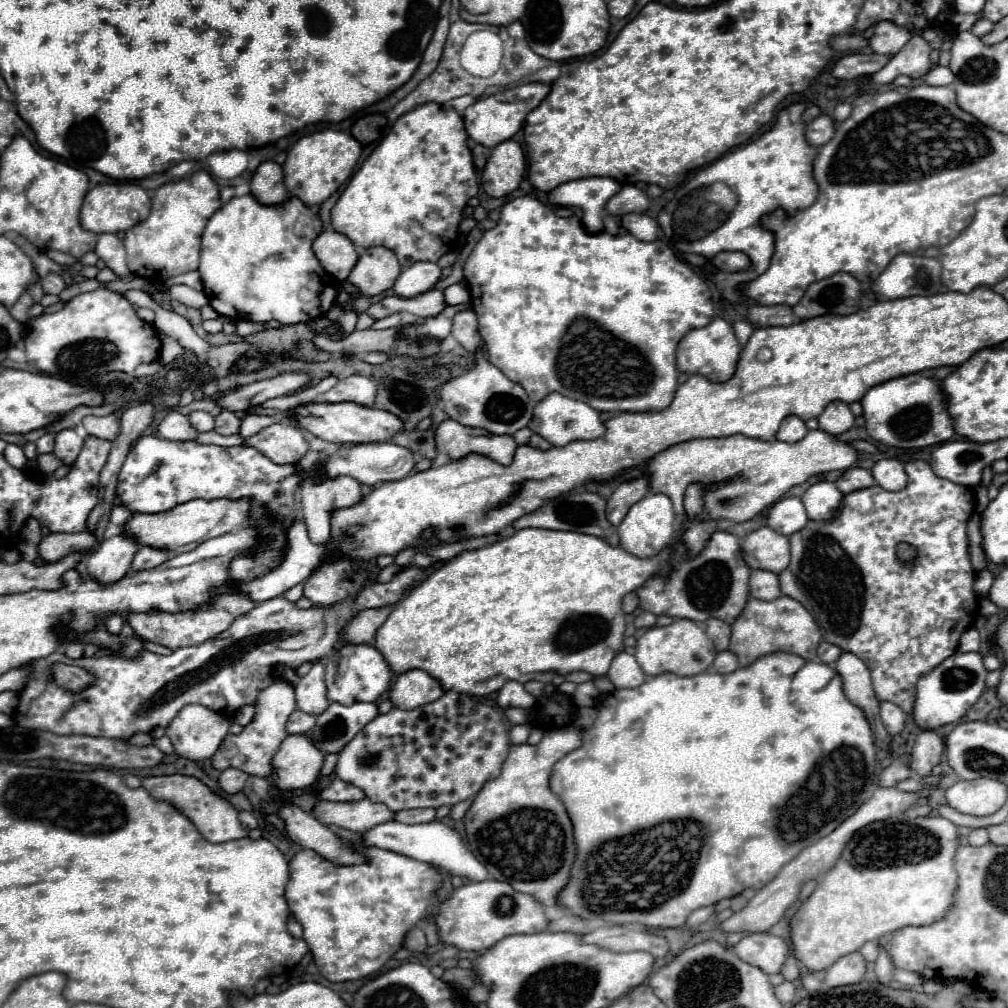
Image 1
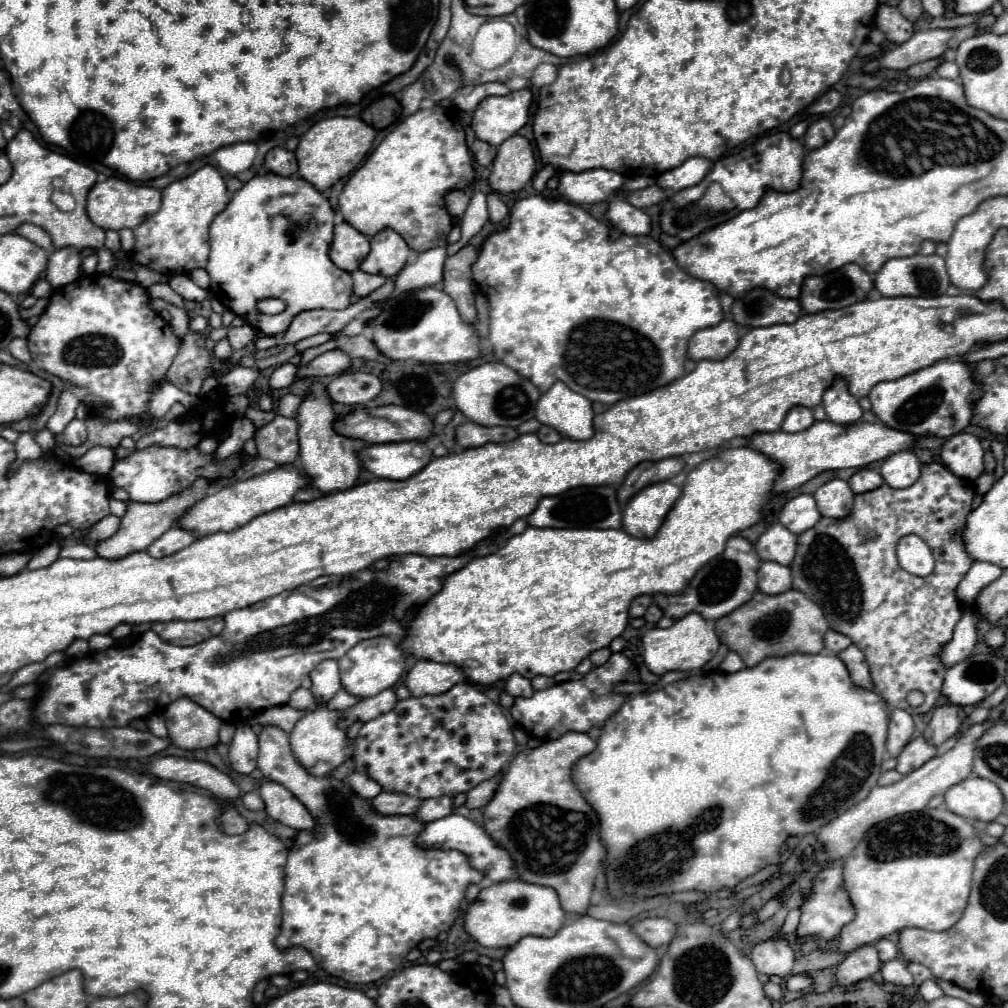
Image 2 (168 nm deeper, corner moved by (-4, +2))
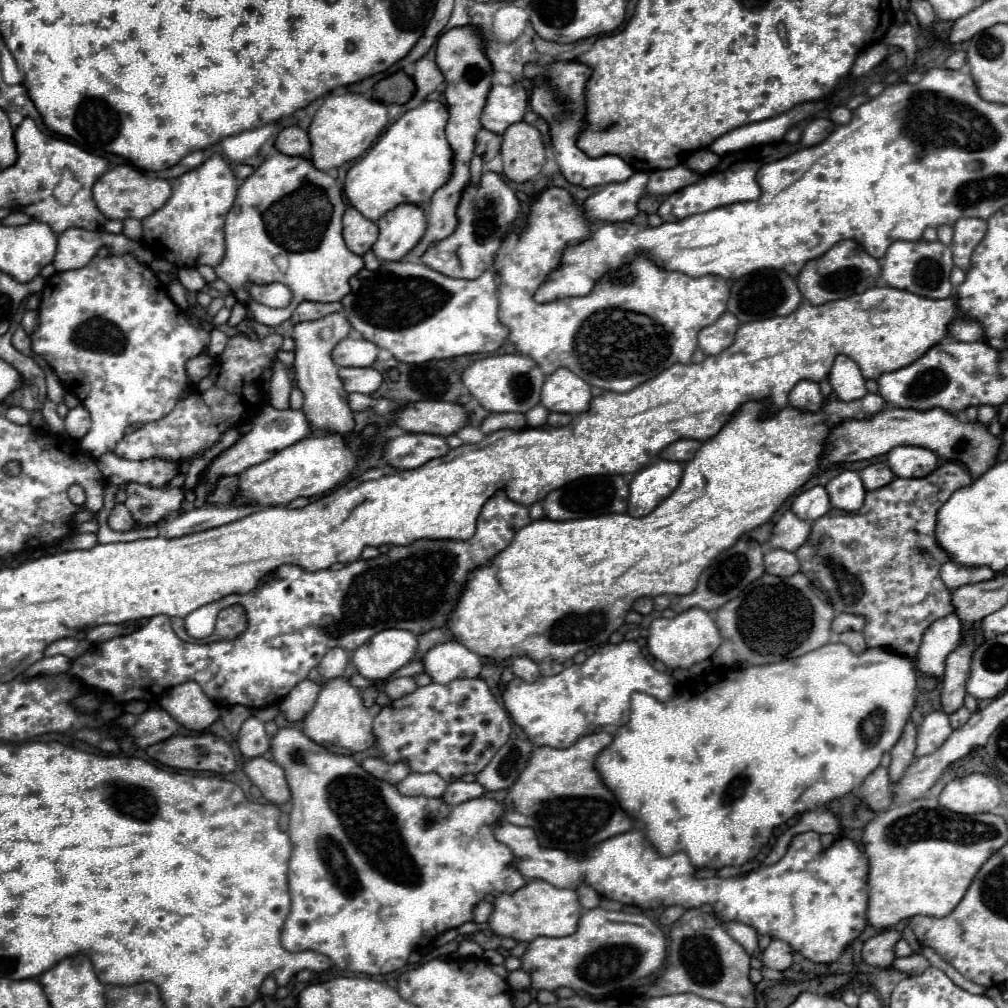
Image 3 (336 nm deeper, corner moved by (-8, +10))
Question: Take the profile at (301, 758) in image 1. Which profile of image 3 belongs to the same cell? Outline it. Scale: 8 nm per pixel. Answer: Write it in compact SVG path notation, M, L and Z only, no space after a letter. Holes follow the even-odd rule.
M340 676L336 680L328 680L322 684L312 712L304 718L304 732L314 742L330 748L334 754L356 754L374 746L372 722L378 712L380 712L378 704L366 708L362 690L352 686L348 676Z

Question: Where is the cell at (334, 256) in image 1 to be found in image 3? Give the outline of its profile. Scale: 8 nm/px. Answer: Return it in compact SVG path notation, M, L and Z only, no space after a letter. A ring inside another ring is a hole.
M352 206L344 212L342 222L344 222L342 236L344 236L346 246L348 246L354 254L364 256L364 254L372 248L372 244L376 242L376 238L378 238L378 226L376 226L376 222L368 220L366 216L362 216L362 214L360 214L356 208L352 208Z

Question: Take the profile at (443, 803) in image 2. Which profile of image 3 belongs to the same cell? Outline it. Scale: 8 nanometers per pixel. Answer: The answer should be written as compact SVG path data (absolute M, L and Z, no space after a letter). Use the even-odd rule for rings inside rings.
M456 780L448 786L446 794L442 796L448 804L462 804L466 800L472 800L472 798L480 798L484 796L484 788L480 788L480 784L476 782L462 782L462 780Z

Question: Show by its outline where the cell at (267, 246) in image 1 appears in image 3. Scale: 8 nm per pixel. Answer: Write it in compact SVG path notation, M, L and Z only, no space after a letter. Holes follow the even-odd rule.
M276 152L240 184L224 226L226 256L214 270L218 278L228 282L236 300L248 306L254 320L266 326L288 320L304 300L338 302L350 292L350 276L364 268L362 256L350 252L342 240L344 210L342 192L328 172L314 168L310 158ZM266 216L274 216L274 220L268 222ZM276 216L284 216L284 220L276 220ZM276 256L284 256L284 264L276 264ZM252 282L282 282L292 290L292 302L286 308L268 308L254 302L246 290Z

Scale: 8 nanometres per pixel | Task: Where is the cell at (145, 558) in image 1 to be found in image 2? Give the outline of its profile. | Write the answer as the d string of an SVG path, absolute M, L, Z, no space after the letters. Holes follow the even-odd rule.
M172 526L168 532L164 532L158 540L154 540L150 546L148 546L148 554L152 558L160 558L160 556L170 556L170 554L176 554L178 550L190 546L192 542L196 540L196 536L188 530L182 530L178 526Z

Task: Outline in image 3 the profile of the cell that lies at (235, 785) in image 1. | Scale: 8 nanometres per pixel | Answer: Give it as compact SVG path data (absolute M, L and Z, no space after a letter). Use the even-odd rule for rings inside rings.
M250 716L240 728L238 748L244 754L244 758L266 754L270 750L270 738L264 730L264 722L260 722L256 716Z

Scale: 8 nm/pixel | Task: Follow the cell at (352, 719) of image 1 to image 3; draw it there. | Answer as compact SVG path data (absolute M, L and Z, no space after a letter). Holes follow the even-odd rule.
M408 676L408 678L392 678L392 680L388 680L384 692L386 692L392 700L396 700L396 698L406 696L408 692L414 692L416 688L418 688L418 686L416 686L416 682L414 682L414 676Z

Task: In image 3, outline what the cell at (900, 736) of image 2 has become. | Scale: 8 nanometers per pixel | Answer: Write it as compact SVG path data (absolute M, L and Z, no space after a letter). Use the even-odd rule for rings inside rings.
M912 722L906 724L902 738L896 742L896 746L890 750L892 762L888 766L888 776L890 780L900 780L908 764L914 760L914 750L916 750L916 726Z

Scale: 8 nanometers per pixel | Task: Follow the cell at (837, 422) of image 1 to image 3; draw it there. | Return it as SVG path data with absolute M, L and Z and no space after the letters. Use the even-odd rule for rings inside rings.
M844 354L836 356L828 378L830 378L832 390L844 402L858 400L866 394L866 380L862 378L862 372L860 372L858 364L852 358L844 356Z

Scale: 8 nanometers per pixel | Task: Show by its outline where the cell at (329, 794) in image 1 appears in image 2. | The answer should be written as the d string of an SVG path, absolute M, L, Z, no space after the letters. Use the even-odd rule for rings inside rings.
M352 772L348 778L346 778L346 782L348 782L348 786L360 796L360 798L374 798L374 796L378 796L380 792L382 792L382 788L372 780L372 778L368 778L366 774L362 774L362 772Z

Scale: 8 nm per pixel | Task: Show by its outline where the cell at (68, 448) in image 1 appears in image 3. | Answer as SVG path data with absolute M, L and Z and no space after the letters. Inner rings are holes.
M84 406L70 408L68 416L64 418L64 426L66 426L66 432L72 438L76 438L76 440L84 438L88 428L90 428L90 414L88 414L88 410Z

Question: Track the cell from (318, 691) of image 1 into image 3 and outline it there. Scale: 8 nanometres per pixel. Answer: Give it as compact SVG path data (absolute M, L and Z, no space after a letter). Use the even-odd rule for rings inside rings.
M332 648L318 664L318 672L322 674L324 680L332 680L344 676L346 664L348 664L348 652L344 648Z

